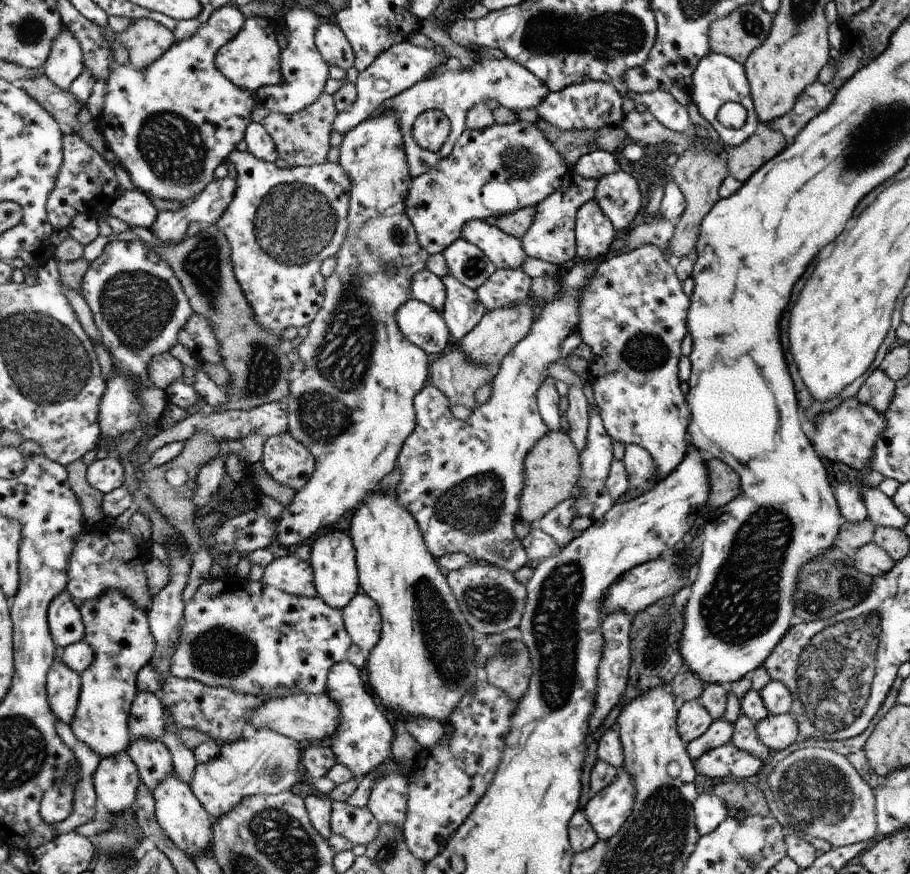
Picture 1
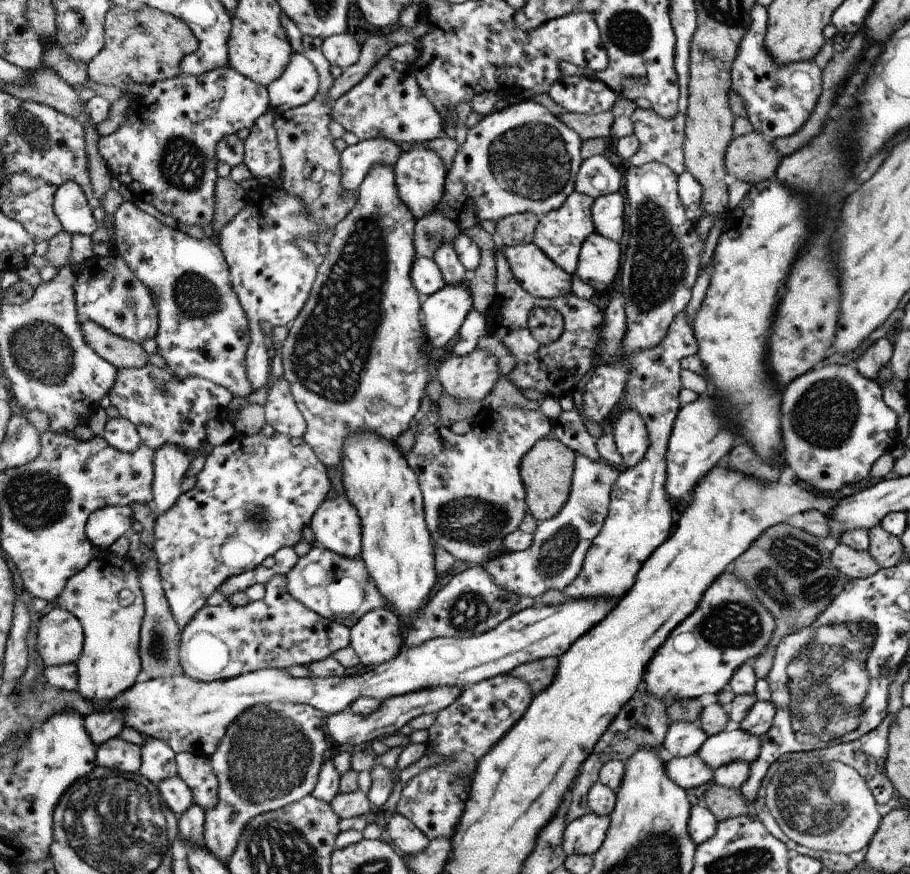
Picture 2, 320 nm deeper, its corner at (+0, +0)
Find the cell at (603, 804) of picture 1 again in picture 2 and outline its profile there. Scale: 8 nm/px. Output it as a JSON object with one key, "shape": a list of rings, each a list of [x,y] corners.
{"shape":[[[588,813],[573,820],[564,829],[559,842],[559,850],[567,856],[584,854],[589,857],[603,846],[611,826],[609,817]]]}

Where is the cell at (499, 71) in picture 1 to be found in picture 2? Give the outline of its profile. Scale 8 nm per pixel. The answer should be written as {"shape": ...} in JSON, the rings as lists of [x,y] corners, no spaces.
{"shape":[[[427,142],[416,143],[413,150],[402,152],[394,166],[394,172],[398,194],[412,212],[416,222],[438,208],[439,202],[446,194],[447,172],[442,160],[427,148]]]}

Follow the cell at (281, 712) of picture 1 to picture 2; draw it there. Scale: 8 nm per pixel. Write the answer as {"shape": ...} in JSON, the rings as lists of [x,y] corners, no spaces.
{"shape":[[[439,686],[423,688],[419,691],[409,692],[406,695],[391,696],[390,699],[382,699],[380,706],[369,715],[356,715],[352,711],[326,715],[325,720],[328,727],[325,730],[338,744],[358,746],[358,744],[366,744],[370,740],[381,740],[384,737],[398,733],[402,726],[408,724],[412,718],[416,718],[420,714],[439,713],[450,707],[459,698],[463,690],[455,686]]]}

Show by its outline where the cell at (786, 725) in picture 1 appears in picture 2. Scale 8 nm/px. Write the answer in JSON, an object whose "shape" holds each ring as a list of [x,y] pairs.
{"shape":[[[738,727],[736,730],[724,730],[718,735],[708,737],[706,742],[700,747],[697,755],[704,761],[704,764],[710,765],[715,770],[718,767],[726,766],[734,761],[745,763],[754,762],[759,758],[759,752],[762,750],[762,741],[752,733],[746,732]]]}

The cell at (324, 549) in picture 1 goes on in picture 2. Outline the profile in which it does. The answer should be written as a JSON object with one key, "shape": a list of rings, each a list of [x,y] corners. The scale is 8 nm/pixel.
{"shape":[[[334,493],[332,497],[328,497],[328,500],[324,500],[309,525],[313,530],[318,545],[348,558],[362,555],[363,524],[355,505],[347,496],[340,496]]]}

